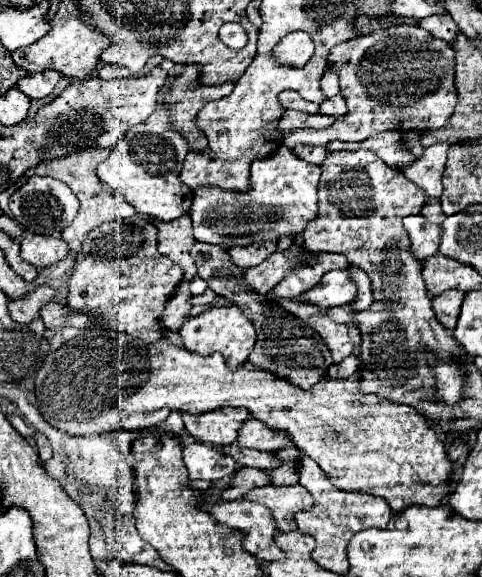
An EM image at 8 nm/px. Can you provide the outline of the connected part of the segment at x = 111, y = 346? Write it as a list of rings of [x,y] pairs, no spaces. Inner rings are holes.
[[[84,330],[80,336],[64,342],[52,362],[44,362],[36,374],[36,396],[44,418],[72,436],[94,436],[112,430],[144,430],[166,420],[170,412],[204,414],[218,408],[246,408],[254,418],[266,422],[274,430],[284,430],[300,452],[318,462],[322,472],[332,478],[334,486],[346,492],[364,492],[382,496],[392,512],[402,512],[412,504],[440,506],[450,494],[450,474],[454,464],[448,460],[444,442],[430,428],[426,418],[410,406],[398,406],[386,402],[374,394],[362,394],[356,378],[334,380],[322,378],[310,390],[300,390],[288,380],[274,378],[264,370],[256,370],[248,364],[238,370],[230,370],[224,364],[222,354],[210,358],[188,352],[186,348],[172,346],[168,338],[160,338],[152,344],[132,338],[118,330]],[[52,398],[62,400],[52,404]]]

